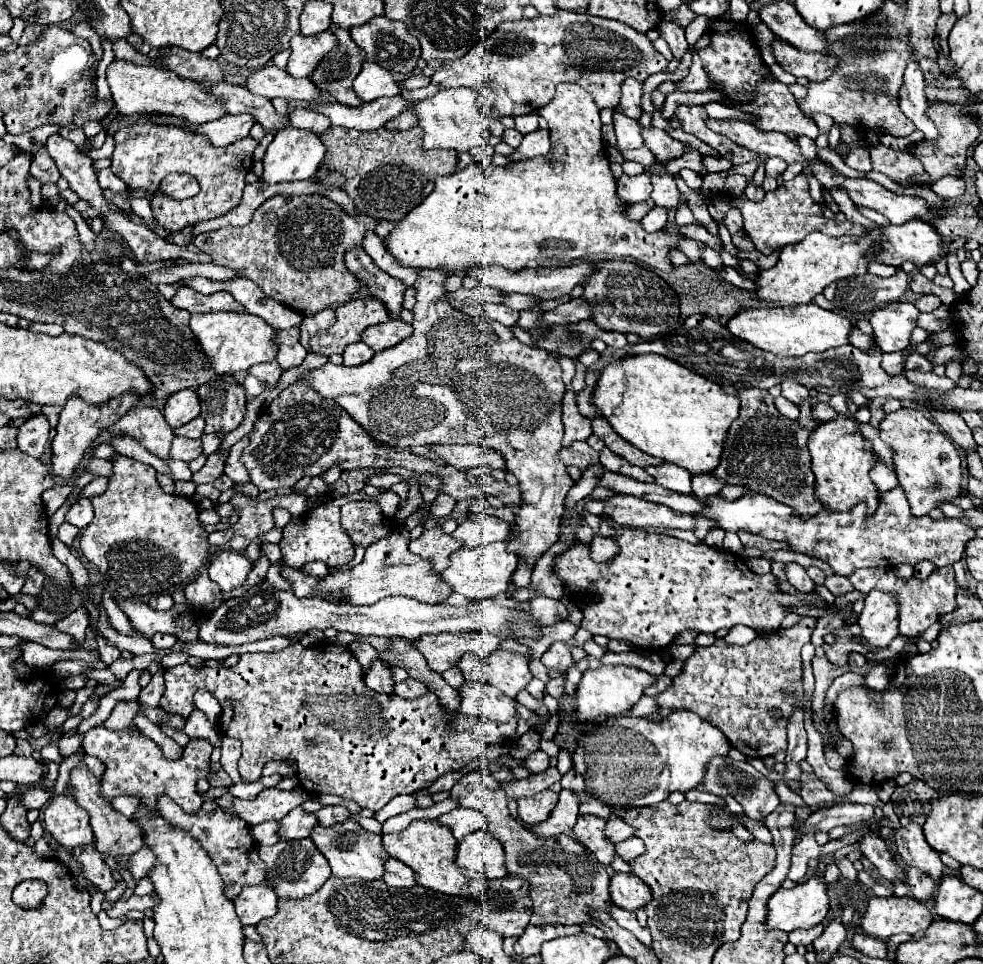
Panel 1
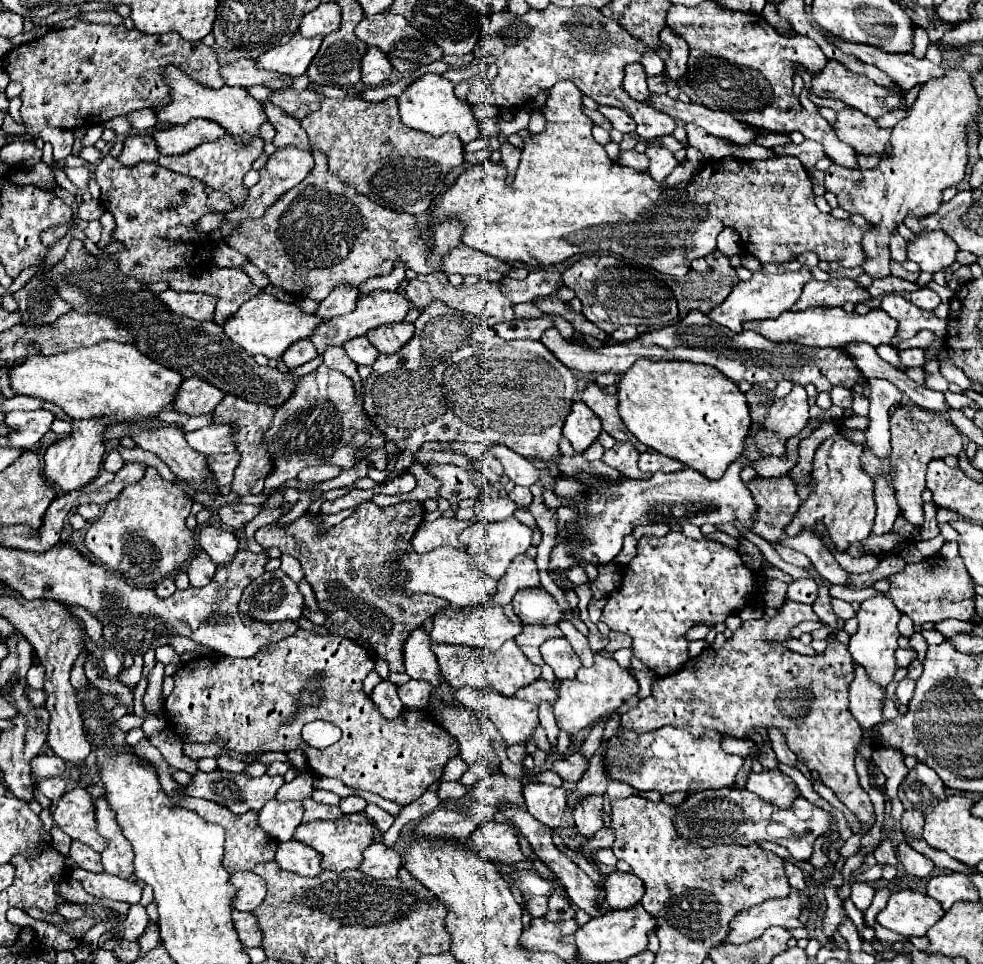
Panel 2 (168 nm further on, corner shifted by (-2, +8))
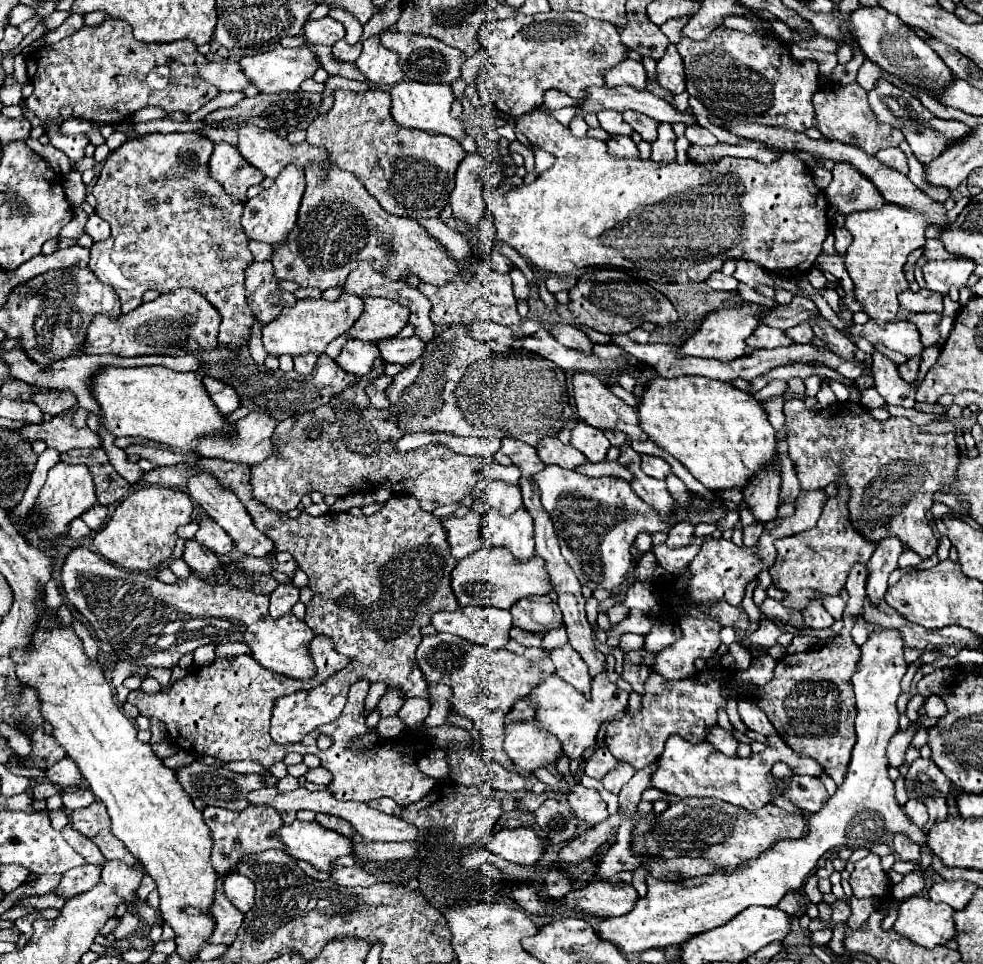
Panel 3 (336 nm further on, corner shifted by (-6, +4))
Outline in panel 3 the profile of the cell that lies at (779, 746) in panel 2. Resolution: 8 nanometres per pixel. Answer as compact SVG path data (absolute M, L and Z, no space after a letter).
M739 699L737 703L739 703L741 721L743 721L751 731L757 731L757 733L759 733L759 729L761 729L761 733L767 735L767 737L773 735L773 733L777 733L775 727L767 721L767 715L765 715L759 707L753 707L753 703L749 703L749 701L745 701L745 699Z

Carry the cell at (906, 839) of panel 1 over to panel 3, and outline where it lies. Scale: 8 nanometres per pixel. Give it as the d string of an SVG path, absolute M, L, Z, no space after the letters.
M909 799L905 805L903 805L903 811L905 811L905 815L917 825L917 827L925 827L925 823L927 823L927 807L921 803L921 801L917 801L917 799Z

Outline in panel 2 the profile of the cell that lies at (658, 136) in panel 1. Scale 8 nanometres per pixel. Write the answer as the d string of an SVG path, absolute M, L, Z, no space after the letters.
M549 5L543 11L531 9L525 15L511 15L509 11L499 11L489 15L489 27L485 37L479 39L481 53L489 62L495 62L499 73L493 79L472 79L467 93L469 105L495 105L495 107L521 107L535 99L543 89L551 89L557 81L571 81L579 91L599 105L609 105L623 109L637 123L635 133L641 139L653 141L661 135L671 135L677 123L669 115L651 109L645 103L633 101L621 87L623 67L641 59L647 51L635 37L631 37L621 25L613 19L601 15L599 9L577 7L563 9Z

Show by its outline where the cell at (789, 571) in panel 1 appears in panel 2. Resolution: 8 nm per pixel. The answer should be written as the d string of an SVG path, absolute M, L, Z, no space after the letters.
M797 579L789 585L787 591L787 599L797 601L797 603L805 603L805 605L813 605L817 599L817 583L813 579Z

